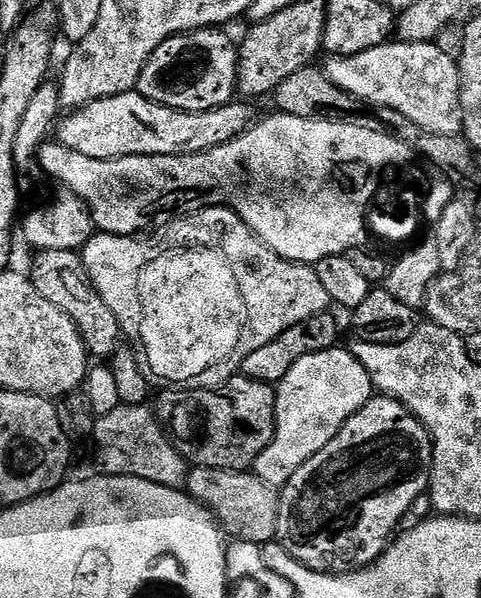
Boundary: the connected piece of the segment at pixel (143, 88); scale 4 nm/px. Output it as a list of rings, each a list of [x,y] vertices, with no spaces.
[[[220,28],[210,30],[191,30],[189,34],[179,34],[162,44],[150,56],[146,68],[142,68],[142,76],[138,76],[135,93],[146,96],[154,104],[162,104],[166,108],[174,108],[191,114],[210,112],[214,108],[222,108],[227,102],[237,97],[236,81],[238,80],[238,46],[224,35]]]

